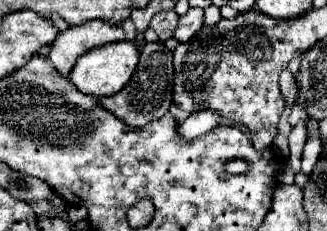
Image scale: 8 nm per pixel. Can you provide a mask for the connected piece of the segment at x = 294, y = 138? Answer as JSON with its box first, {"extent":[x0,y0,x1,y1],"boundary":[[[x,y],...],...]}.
{"extent":[289,122,307,172],"boundary":[[[299,122],[289,134],[289,164],[295,172],[301,170],[301,154],[307,140],[307,124]]]}

